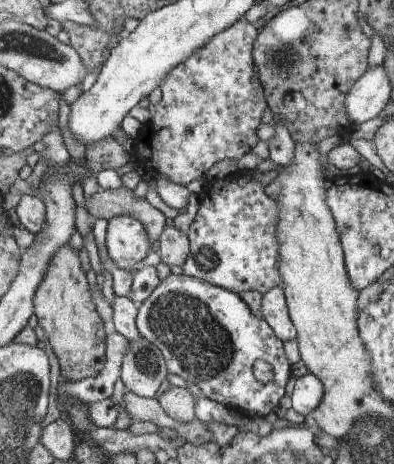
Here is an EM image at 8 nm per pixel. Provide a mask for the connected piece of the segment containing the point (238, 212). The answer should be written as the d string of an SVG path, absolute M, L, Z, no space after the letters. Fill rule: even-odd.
M255 169L249 170L246 177L244 177L244 173L236 172L223 179L205 182L203 190L197 195L199 208L187 233L189 257L186 258L182 266L184 274L206 280L238 294L250 290L265 294L275 287L283 288L280 272L280 240L277 238L280 212L276 201L264 193L266 187L260 181L262 174L264 173Z

